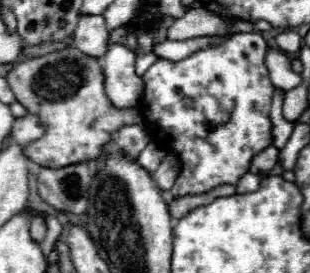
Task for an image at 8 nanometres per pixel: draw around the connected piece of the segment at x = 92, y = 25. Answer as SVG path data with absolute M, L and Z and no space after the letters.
M79 16L77 30L73 34L73 46L91 58L101 58L107 50L107 26L103 16Z

